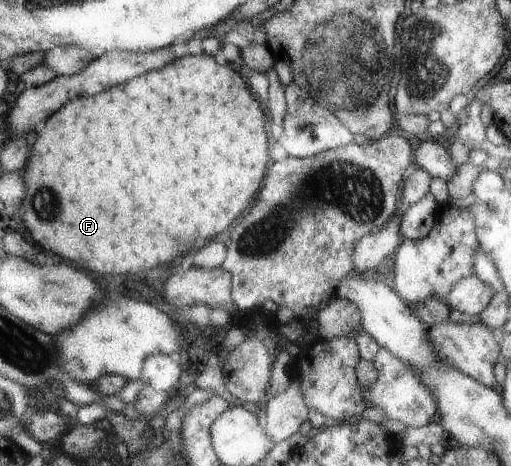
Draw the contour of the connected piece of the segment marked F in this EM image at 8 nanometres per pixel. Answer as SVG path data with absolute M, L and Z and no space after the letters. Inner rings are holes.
M186 55L170 65L166 65L160 71L154 71L150 75L140 75L138 79L132 79L130 83L122 83L118 87L112 87L100 95L94 97L76 97L62 111L52 115L44 127L44 131L38 135L38 141L32 147L32 155L28 159L24 181L26 181L26 195L22 201L24 209L24 225L30 231L30 237L36 245L42 249L62 255L66 261L72 261L84 269L98 271L98 273L142 273L158 263L170 263L178 255L186 255L194 241L204 239L210 241L218 233L226 231L252 203L256 193L262 189L266 171L268 171L268 121L262 105L254 99L248 83L242 79L242 75L228 67L216 63L210 55Z

